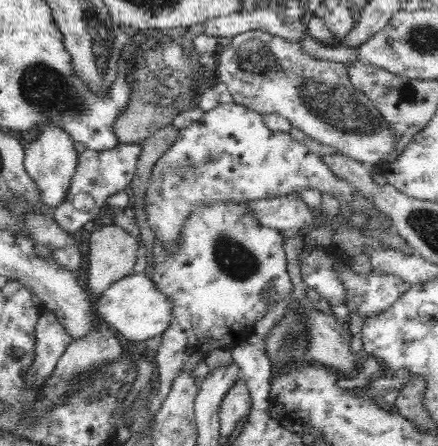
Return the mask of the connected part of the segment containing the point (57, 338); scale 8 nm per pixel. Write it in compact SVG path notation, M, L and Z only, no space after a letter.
M44 308L36 326L35 359L24 375L24 381L30 389L44 385L53 373L59 358L72 342L73 338L57 322L56 315L53 315L50 309Z

